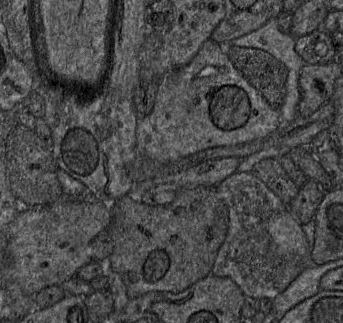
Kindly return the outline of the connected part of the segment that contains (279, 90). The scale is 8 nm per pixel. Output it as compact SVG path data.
M219 45L242 76L272 108L279 110L286 96L286 66L260 49Z

